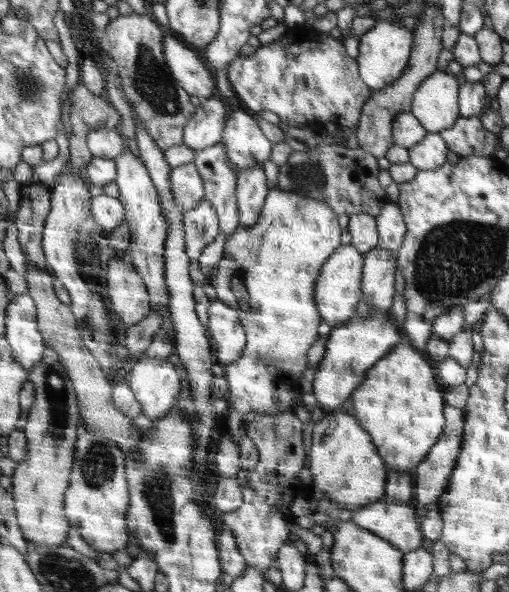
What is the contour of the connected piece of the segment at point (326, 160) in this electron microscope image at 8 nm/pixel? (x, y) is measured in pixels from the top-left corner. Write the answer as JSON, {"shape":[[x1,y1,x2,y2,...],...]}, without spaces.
{"shape":[[321,143,306,152,292,151,287,162,278,168,275,188,321,200,337,214,369,214,377,217,385,204,393,202,379,184,379,171,377,158,361,147,351,149,336,143]]}

